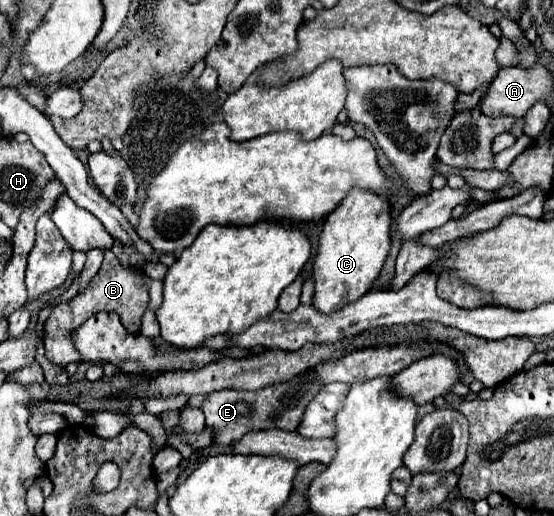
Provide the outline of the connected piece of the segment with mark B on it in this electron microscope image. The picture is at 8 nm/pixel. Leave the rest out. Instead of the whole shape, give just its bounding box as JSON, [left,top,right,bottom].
[45,251,149,368]

